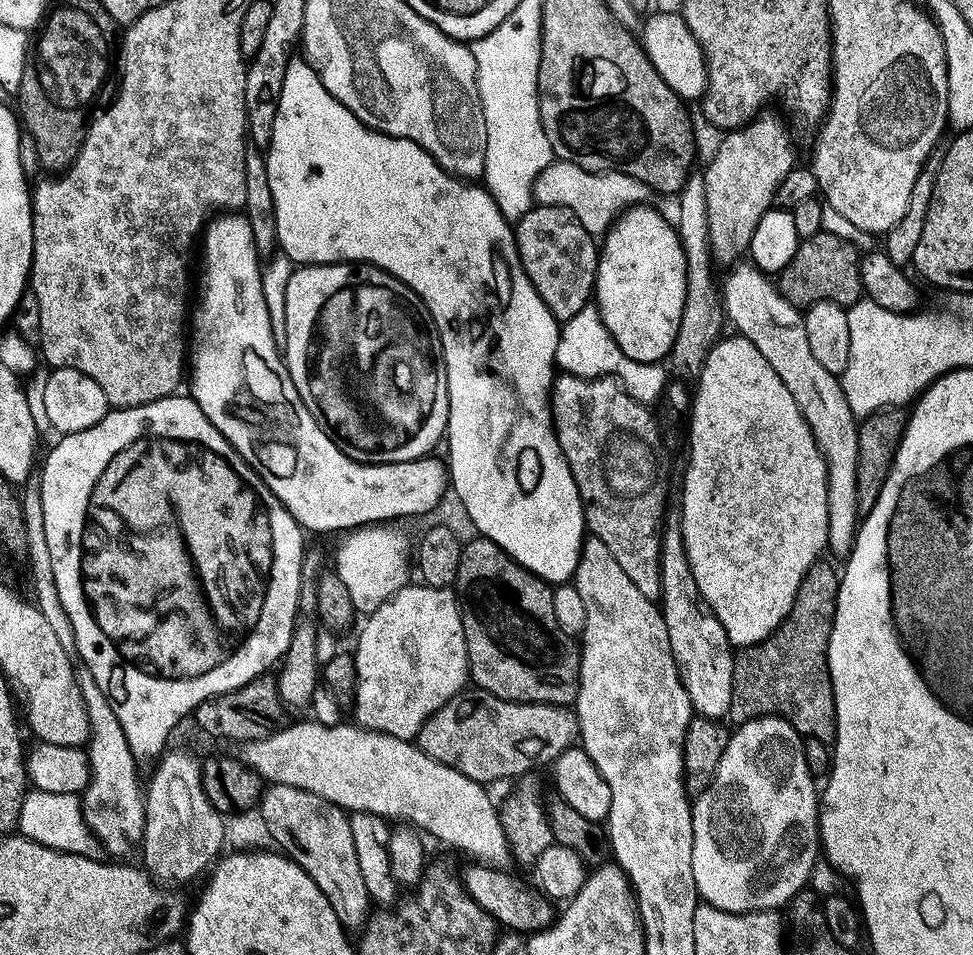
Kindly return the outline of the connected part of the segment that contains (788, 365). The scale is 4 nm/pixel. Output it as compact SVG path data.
M737 262L727 269L728 277L722 282L723 312L727 323L733 324L735 331L744 336L754 346L770 366L774 366L774 374L782 378L782 386L790 390L794 402L798 402L798 410L802 410L802 418L810 426L816 439L816 445L828 467L828 543L827 547L840 558L847 557L852 550L858 527L858 489L856 487L856 466L858 454L858 420L846 406L844 395L840 389L840 381L831 372L827 372L814 358L810 351L810 342L806 339L806 326L801 309L794 307L780 292L779 287L765 273L761 272L752 262Z

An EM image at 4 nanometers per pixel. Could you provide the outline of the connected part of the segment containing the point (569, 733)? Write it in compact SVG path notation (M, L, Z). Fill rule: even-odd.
M465 691L446 701L437 712L429 716L418 733L418 744L428 756L456 768L472 780L500 780L503 776L520 776L523 772L530 771L535 764L551 765L577 739L578 723L567 707L499 700L490 692L475 691Z

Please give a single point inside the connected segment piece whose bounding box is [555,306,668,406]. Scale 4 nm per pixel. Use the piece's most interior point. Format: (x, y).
(586, 349)

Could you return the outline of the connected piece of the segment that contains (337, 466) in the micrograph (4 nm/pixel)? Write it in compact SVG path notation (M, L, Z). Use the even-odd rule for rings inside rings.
M220 214L205 227L202 233L202 248L204 244L204 273L200 276L200 301L195 301L194 311L190 316L190 380L192 376L192 389L190 395L196 404L206 414L206 418L219 432L232 444L232 449L244 459L256 473L263 478L264 484L284 504L284 508L296 519L301 529L312 532L340 532L343 528L360 530L365 526L376 526L381 522L392 522L395 516L420 516L423 512L432 512L440 504L440 499L450 488L448 469L443 459L435 460L435 455L429 454L420 457L419 460L407 460L406 462L388 462L387 464L359 464L352 460L342 449L329 438L328 433L321 428L320 424L310 414L310 410L302 402L294 382L290 378L288 368L284 365L281 345L278 336L272 333L273 309L269 308L264 289L266 287L265 277L260 276L261 253L256 250L256 243L250 230L250 222L244 214Z

